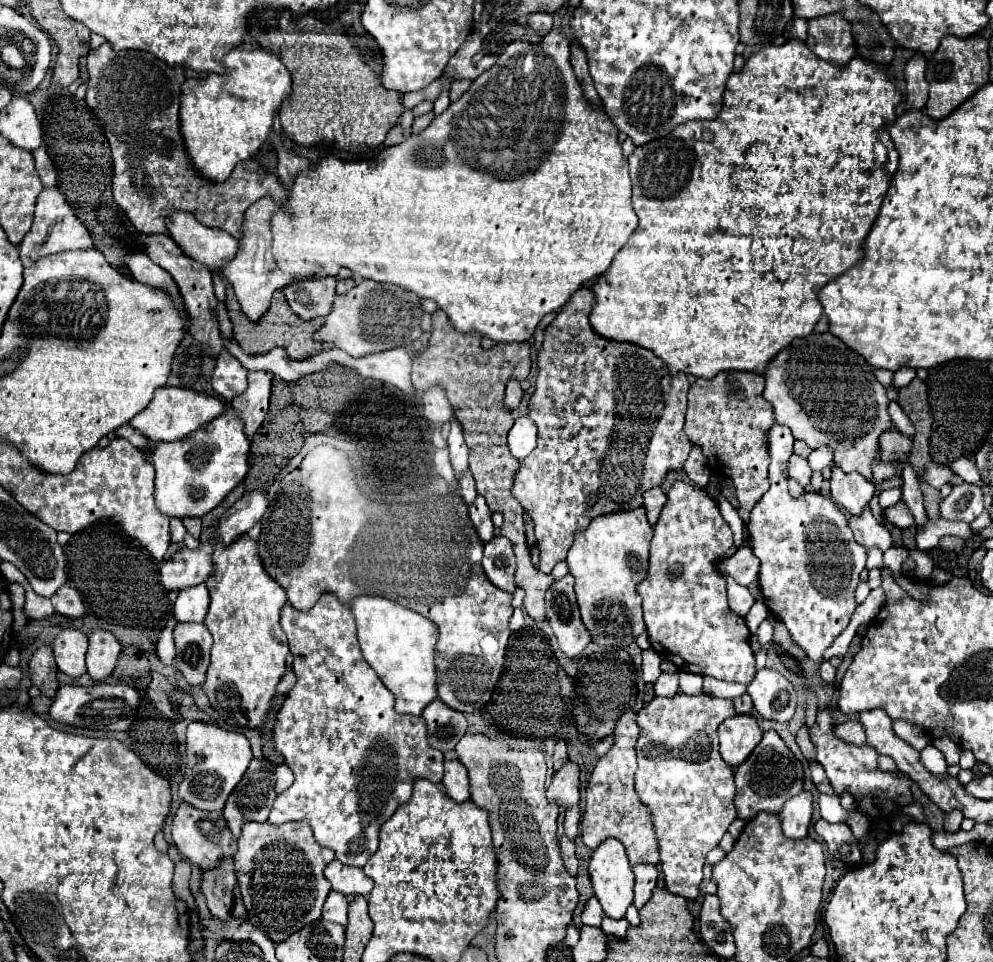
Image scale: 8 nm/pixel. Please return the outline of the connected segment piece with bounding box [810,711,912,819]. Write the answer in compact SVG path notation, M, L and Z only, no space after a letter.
M820 711L816 715L816 725L810 729L810 735L816 743L816 759L824 767L824 771L826 771L832 787L836 789L836 793L850 791L854 795L858 807L872 819L886 819L890 813L894 813L896 807L912 801L910 779L904 773L900 773L900 771L882 773L876 765L878 753L872 747L866 747L866 745L856 747L856 745L844 743L842 739L838 739L832 733L832 727L834 727L834 721L832 721L830 713Z

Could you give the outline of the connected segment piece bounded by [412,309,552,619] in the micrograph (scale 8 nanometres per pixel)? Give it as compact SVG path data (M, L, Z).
M438 309L432 313L432 333L428 345L422 353L412 355L412 363L412 383L416 391L426 393L432 387L440 387L442 391L446 391L454 417L462 425L464 439L470 447L470 471L476 479L476 491L486 499L492 511L504 515L504 525L500 529L502 535L514 543L516 585L526 591L524 609L530 617L544 619L544 591L552 585L552 577L540 573L530 561L524 537L524 509L520 507L520 503L516 503L516 499L512 499L510 493L512 477L516 473L516 467L520 465L518 459L512 457L506 443L506 435L514 425L514 417L510 411L504 411L504 407L500 407L500 399L504 397L502 387L510 379L524 381L530 373L530 345L514 343L482 349L480 335L460 335L458 331L452 331L452 325L446 323L444 311Z

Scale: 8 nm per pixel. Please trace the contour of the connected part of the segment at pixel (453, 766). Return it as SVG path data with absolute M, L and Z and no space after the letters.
M458 759L444 763L444 779L442 779L442 785L444 785L446 793L454 801L462 803L462 801L468 801L470 799L468 771L466 771L466 767Z

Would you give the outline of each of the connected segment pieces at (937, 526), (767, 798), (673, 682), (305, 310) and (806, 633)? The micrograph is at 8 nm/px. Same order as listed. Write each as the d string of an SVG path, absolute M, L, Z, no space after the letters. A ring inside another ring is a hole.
M937 519L936 521L927 521L922 529L918 529L916 547L921 551L935 548L940 538L946 535L959 536L964 542L972 542L975 536L967 523Z
M766 731L760 745L750 753L750 757L742 765L736 767L734 781L736 781L734 807L736 807L738 819L748 821L760 811L768 811L768 813L780 811L790 797L802 791L804 773L802 773L800 761L786 747L782 737L776 731Z
M662 673L654 683L654 691L658 697L674 697L678 693L678 675Z
M314 277L292 281L282 293L288 299L288 305L302 319L314 319L318 315L328 315L332 299L336 295L336 277Z
M774 423L766 431L766 445L768 445L768 457L770 457L770 469L768 469L770 489L754 505L748 521L752 551L762 563L760 579L758 579L760 591L764 595L764 603L768 605L772 617L780 619L788 627L792 639L806 651L808 659L812 659L814 663L822 663L824 661L822 653L848 627L850 617L856 609L854 589L858 585L860 571L866 567L866 551L854 541L844 513L830 498L810 492L806 492L803 499L794 499L788 495L786 461L788 461L788 455L792 455L794 451L792 431L788 427Z

